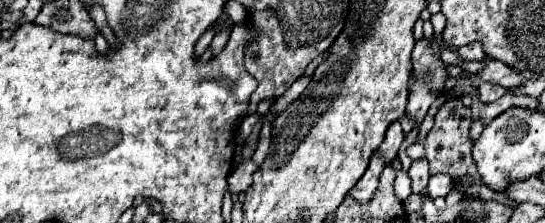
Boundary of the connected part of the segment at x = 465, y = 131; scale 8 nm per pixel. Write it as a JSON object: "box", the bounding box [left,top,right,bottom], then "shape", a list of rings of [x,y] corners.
{"box":[425,98,481,184],"shape":[[[449,98],[439,108],[439,112],[435,116],[435,126],[431,128],[431,132],[425,138],[425,158],[431,164],[431,176],[449,174],[453,178],[453,182],[459,182],[459,180],[469,180],[471,184],[481,182],[481,176],[477,174],[475,162],[471,158],[471,148],[473,148],[473,140],[469,136],[471,124],[473,124],[471,108],[463,106],[463,102],[459,98]]]}

